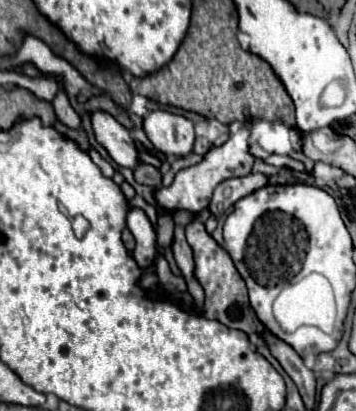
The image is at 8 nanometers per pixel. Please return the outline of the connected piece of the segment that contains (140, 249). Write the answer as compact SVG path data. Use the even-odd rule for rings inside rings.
M132 208L128 212L126 224L130 228L130 232L136 238L136 248L132 252L132 256L136 258L136 262L146 268L154 262L154 254L156 254L156 230L152 226L152 222L148 220L146 212L140 208Z

